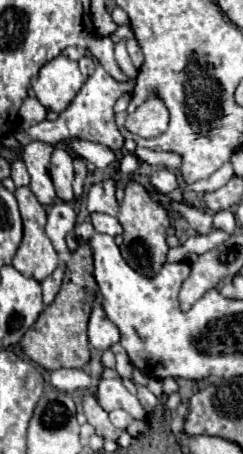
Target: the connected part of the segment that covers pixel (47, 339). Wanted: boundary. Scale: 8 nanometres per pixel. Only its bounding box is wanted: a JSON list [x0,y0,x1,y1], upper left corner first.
[22,244,98,370]

